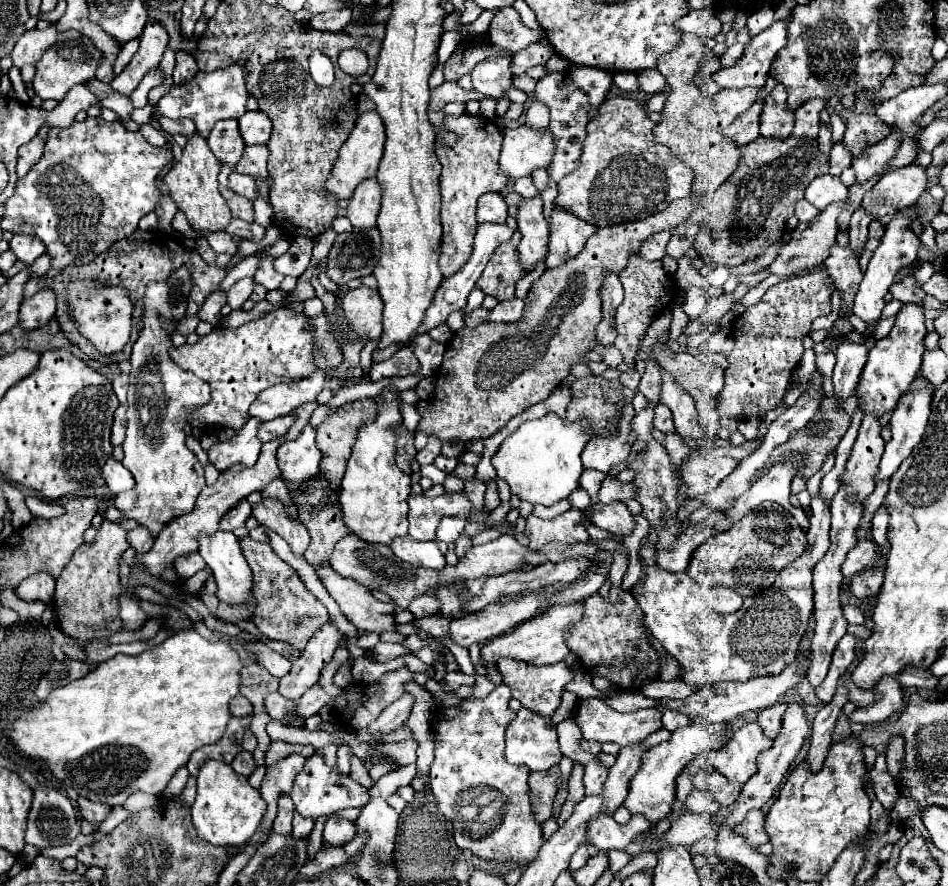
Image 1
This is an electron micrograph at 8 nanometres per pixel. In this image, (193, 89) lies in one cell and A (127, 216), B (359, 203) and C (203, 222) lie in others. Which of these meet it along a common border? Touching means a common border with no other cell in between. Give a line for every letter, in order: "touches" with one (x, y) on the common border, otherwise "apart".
A: apart
B: apart
C: touches (202, 136)

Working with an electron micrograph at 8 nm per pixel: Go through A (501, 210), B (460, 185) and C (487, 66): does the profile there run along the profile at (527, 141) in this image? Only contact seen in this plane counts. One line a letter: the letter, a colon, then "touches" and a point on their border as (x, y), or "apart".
A: apart
B: touches (499, 157)
C: apart

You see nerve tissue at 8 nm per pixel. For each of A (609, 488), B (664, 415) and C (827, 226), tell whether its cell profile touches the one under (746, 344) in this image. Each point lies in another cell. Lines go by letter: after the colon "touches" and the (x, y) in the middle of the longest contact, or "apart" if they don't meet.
A: apart
B: apart
C: touches (789, 277)

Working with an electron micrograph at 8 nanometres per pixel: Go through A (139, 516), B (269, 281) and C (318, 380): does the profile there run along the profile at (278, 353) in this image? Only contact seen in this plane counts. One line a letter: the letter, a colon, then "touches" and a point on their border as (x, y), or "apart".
A: touches (193, 374)
B: apart
C: touches (275, 384)

